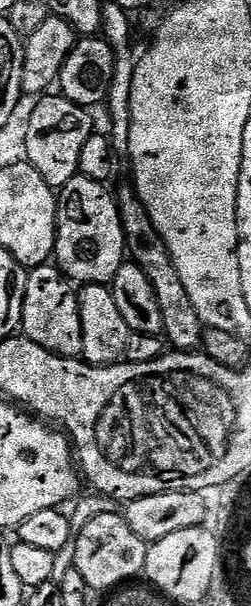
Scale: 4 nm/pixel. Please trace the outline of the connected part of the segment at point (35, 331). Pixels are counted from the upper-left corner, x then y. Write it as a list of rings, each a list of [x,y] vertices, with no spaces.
[[[57,265],[36,266],[27,273],[20,330],[25,338],[40,344],[40,348],[50,354],[58,354],[61,358],[77,358],[81,355],[84,336],[78,295],[70,279]]]

